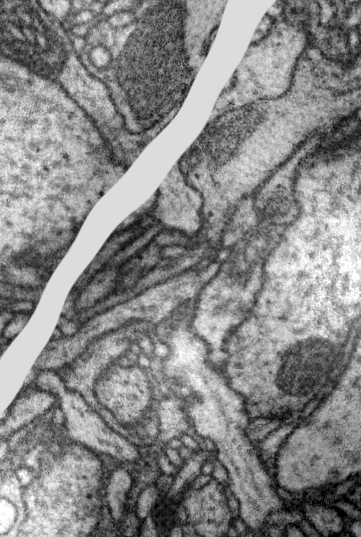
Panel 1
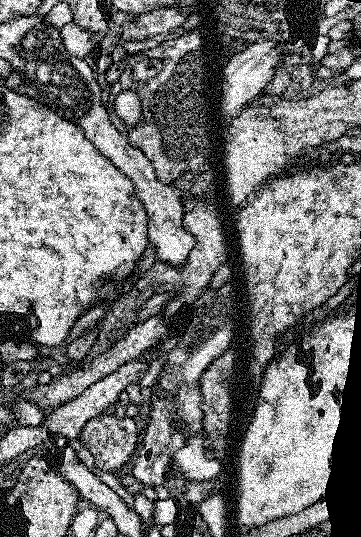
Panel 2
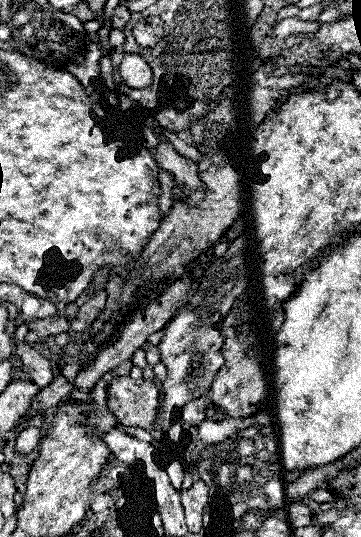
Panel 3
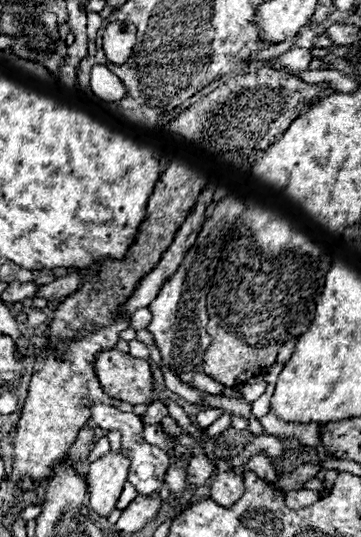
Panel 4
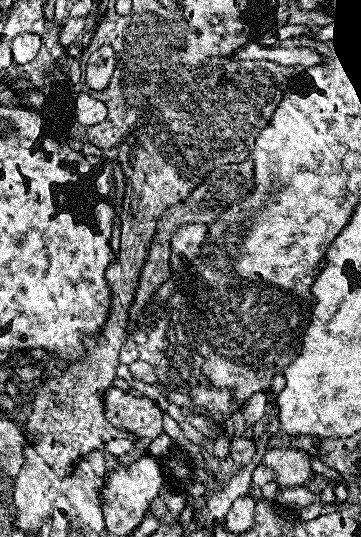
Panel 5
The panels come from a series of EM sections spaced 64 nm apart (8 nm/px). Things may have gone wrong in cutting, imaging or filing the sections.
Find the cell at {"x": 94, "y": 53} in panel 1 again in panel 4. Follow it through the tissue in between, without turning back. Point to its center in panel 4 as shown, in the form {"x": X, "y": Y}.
{"x": 106, "y": 86}

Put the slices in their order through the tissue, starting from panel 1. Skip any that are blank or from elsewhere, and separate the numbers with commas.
1, 2, 3, 4, 5

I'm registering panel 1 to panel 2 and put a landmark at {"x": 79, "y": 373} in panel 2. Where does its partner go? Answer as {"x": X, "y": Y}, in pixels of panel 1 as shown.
{"x": 84, "y": 332}

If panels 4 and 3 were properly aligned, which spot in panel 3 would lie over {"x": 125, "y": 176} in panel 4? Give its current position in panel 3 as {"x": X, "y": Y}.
{"x": 130, "y": 211}

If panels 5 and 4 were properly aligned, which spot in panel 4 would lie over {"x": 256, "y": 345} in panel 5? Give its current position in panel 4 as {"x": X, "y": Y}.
{"x": 267, "y": 324}

